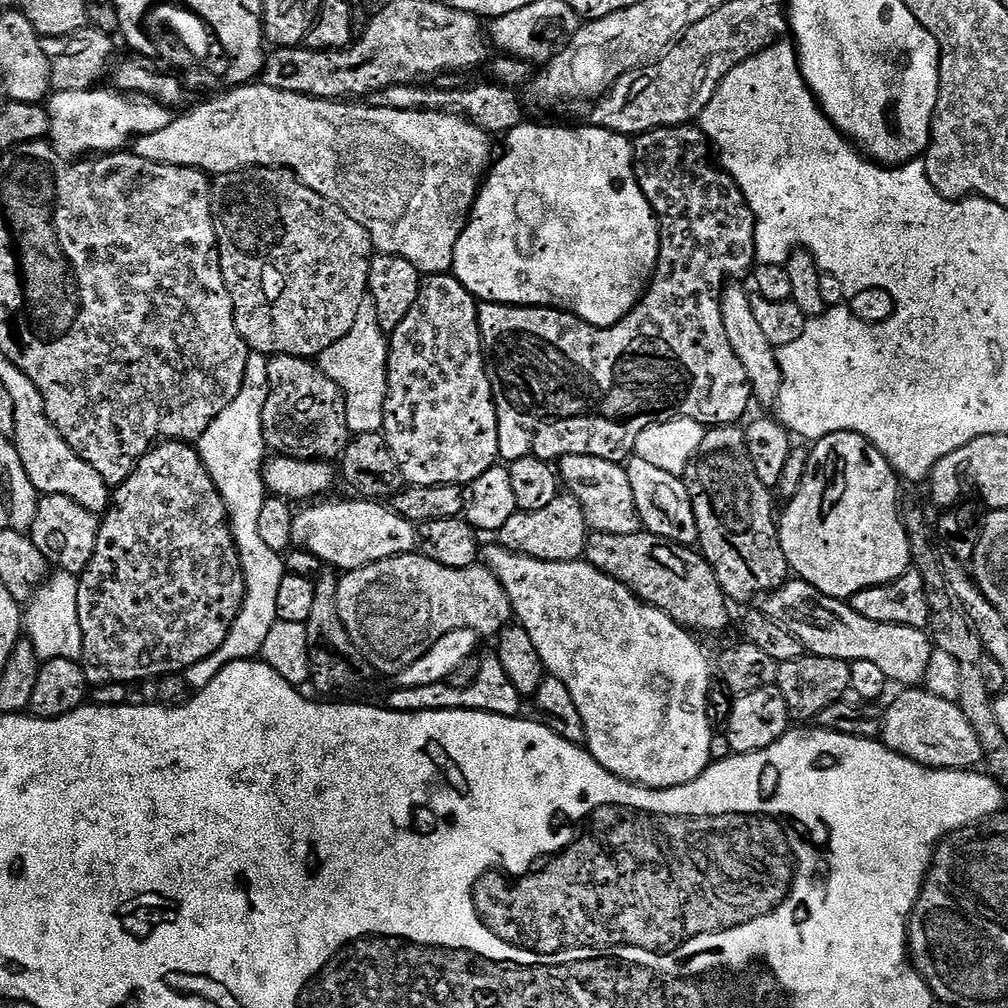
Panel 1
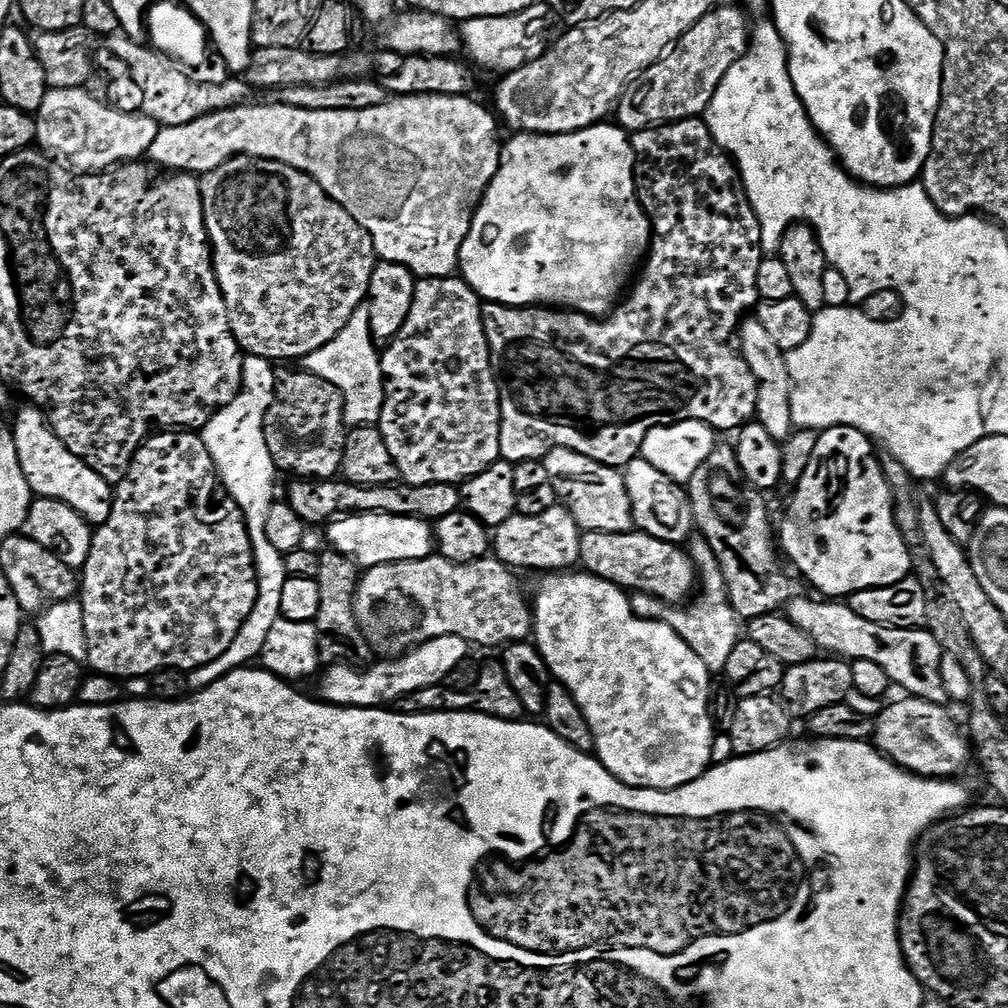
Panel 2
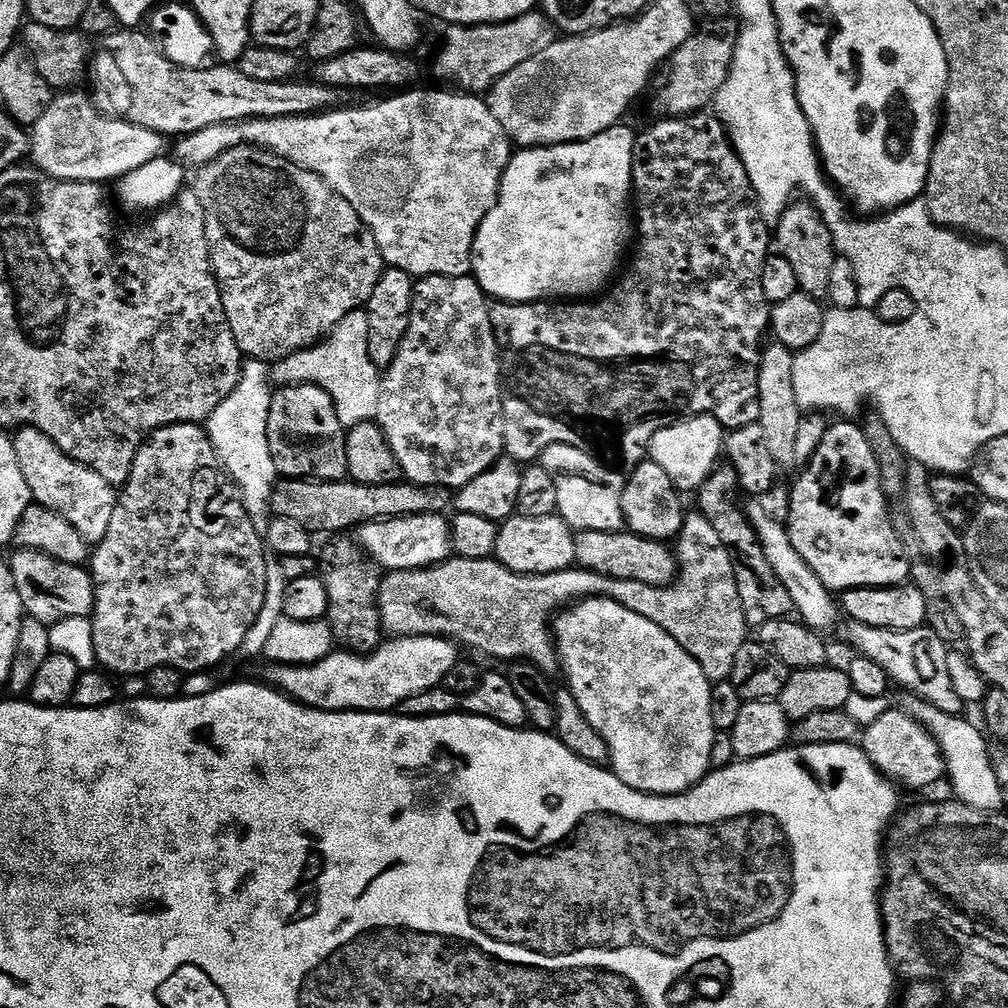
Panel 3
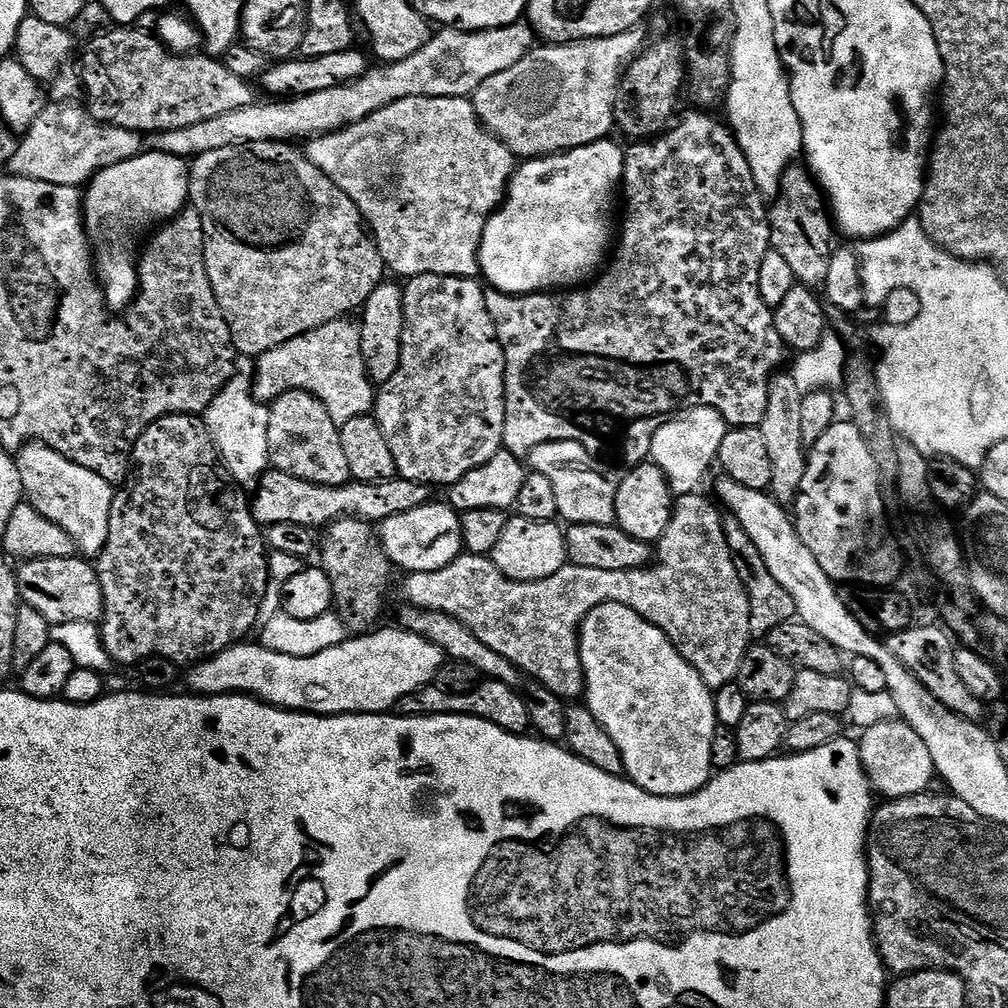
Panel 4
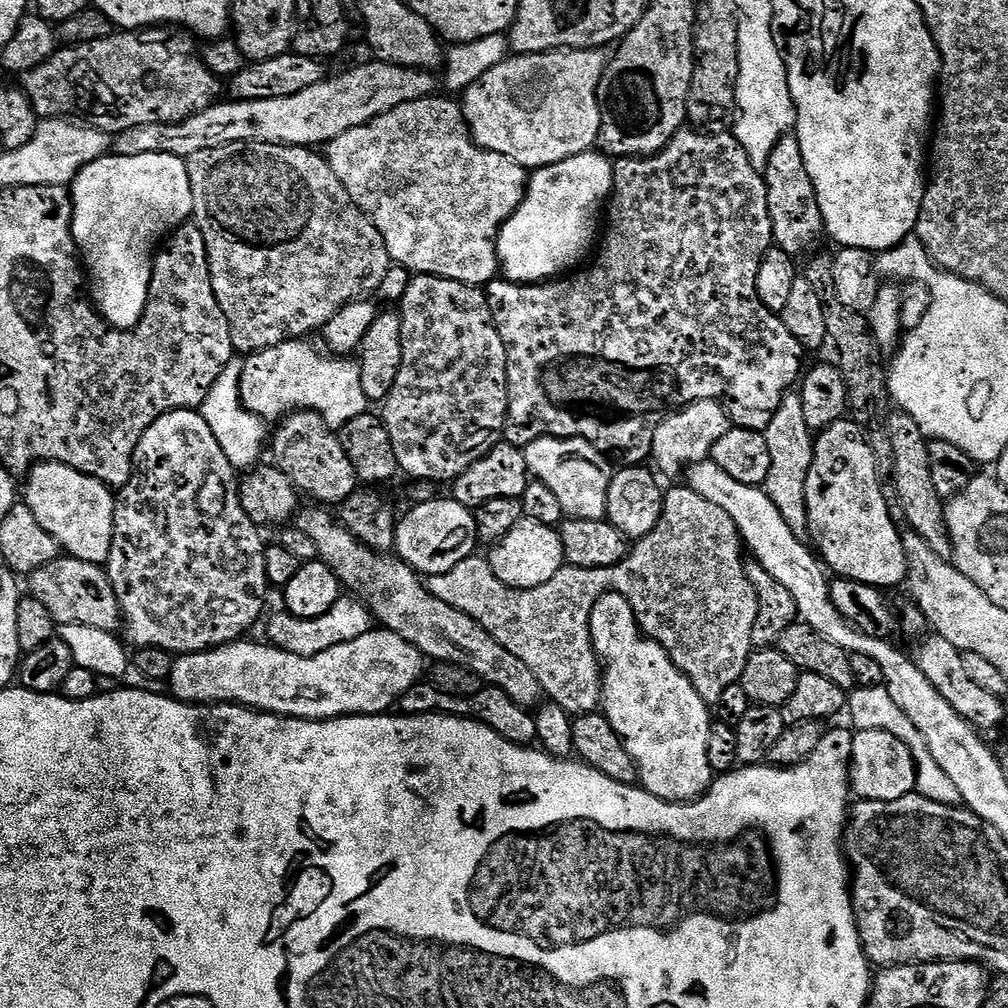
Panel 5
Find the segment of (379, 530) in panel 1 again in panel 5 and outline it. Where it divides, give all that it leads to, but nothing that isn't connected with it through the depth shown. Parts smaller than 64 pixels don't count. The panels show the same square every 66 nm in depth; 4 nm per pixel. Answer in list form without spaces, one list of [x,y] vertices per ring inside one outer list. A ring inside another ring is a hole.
[[[429,498],[415,505],[399,517],[396,525],[395,555],[425,577],[446,574],[458,562],[470,558],[477,551],[476,518],[473,509],[451,498]]]

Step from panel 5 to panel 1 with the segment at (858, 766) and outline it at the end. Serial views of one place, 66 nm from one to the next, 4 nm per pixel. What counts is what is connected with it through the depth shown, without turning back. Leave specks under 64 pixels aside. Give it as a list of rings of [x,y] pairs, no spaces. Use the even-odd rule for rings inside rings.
[[[927,690],[901,692],[904,693],[883,713],[882,742],[888,749],[923,768],[972,770],[983,761],[982,742],[978,742],[978,734],[974,734],[974,726],[970,726],[959,704],[946,702],[946,698],[938,698]]]

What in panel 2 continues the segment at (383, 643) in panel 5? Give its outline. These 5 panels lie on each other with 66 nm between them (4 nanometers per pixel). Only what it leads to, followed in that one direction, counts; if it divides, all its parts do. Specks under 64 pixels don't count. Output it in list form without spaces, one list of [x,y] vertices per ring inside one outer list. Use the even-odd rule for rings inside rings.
[[[443,636],[428,640],[425,644],[420,644],[416,648],[405,652],[404,655],[395,658],[384,658],[379,662],[372,662],[367,665],[366,670],[351,664],[330,664],[319,673],[320,680],[319,699],[326,704],[336,704],[340,708],[383,708],[395,705],[397,700],[403,700],[405,696],[414,694],[418,690],[426,690],[443,685],[446,674],[458,666],[458,662],[469,659],[470,645],[457,636]]]

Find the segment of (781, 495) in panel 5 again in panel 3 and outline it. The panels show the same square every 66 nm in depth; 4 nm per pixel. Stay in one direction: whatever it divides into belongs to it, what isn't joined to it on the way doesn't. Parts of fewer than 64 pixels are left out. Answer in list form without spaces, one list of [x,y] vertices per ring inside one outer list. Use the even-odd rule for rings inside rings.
[[[772,342],[761,351],[760,369],[758,370],[758,402],[760,403],[760,419],[762,434],[766,434],[766,447],[774,454],[774,462],[778,466],[796,464],[794,445],[798,435],[798,422],[802,409],[798,406],[798,398],[794,398],[794,362],[796,357],[786,346]]]

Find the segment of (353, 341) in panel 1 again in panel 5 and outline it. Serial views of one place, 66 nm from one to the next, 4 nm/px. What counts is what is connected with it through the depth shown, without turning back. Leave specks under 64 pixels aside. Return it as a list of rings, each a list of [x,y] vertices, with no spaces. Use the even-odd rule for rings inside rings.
[[[304,338],[287,340],[278,346],[270,346],[266,350],[245,355],[240,383],[242,402],[246,410],[250,410],[250,414],[259,416],[265,422],[283,421],[290,412],[316,412],[319,416],[323,416],[326,426],[339,430],[342,426],[346,426],[346,422],[350,422],[350,418],[358,418],[370,408],[366,394],[362,394],[362,374],[359,363],[340,354],[319,352],[314,345],[307,344],[308,342]]]

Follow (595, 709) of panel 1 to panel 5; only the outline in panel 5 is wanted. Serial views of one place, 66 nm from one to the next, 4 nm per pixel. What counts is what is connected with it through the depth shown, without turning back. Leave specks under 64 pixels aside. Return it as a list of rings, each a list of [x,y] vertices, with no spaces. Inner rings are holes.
[[[610,590],[604,596],[600,596],[596,604],[593,604],[592,613],[590,614],[590,634],[592,635],[592,648],[596,651],[596,659],[602,665],[602,715],[610,722],[610,726],[614,726],[618,738],[622,738],[626,750],[630,752],[630,758],[634,758],[638,780],[644,791],[654,794],[660,800],[673,802],[691,802],[703,796],[714,779],[712,767],[706,758],[706,742],[710,738],[710,726],[714,723],[714,716],[710,711],[709,705],[704,703],[704,699],[700,697],[698,690],[694,690],[694,686],[682,674],[682,670],[678,670],[678,666],[674,666],[668,651],[657,640],[647,639],[644,633],[640,631],[640,628],[636,625],[634,610],[630,606],[630,602],[626,602],[626,598],[622,594]]]

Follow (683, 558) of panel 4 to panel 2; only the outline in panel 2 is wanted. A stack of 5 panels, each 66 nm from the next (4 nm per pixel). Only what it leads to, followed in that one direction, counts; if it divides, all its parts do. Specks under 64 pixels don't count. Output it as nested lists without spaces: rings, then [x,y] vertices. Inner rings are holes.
[[[702,538],[693,539],[691,544],[690,555],[698,573],[699,588],[694,599],[683,606],[673,606],[663,604],[650,594],[638,592],[631,597],[632,609],[636,616],[664,621],[674,630],[674,634],[678,634],[678,638],[686,642],[686,646],[690,646],[690,650],[694,650],[694,654],[698,654],[698,658],[702,658],[702,662],[706,662],[709,673],[720,674],[723,673],[734,646],[742,638],[742,624],[732,608],[732,603],[728,601],[726,578],[714,550],[710,550],[710,546]],[[433,554],[421,560],[379,564],[361,575],[354,601],[356,621],[373,653],[380,658],[402,656],[428,640],[443,636],[457,636],[470,646],[481,644],[484,648],[499,649],[532,636],[532,605],[529,597],[524,597],[516,576],[513,569],[495,558],[459,564]]]

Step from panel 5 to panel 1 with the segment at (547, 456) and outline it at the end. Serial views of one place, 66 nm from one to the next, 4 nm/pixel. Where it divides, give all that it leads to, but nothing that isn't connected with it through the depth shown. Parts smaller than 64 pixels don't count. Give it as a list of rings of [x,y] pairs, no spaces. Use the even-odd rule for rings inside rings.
[[[566,456],[558,464],[563,487],[580,503],[592,532],[602,534],[634,534],[641,531],[640,515],[634,506],[634,490],[630,490],[628,469],[602,458]]]

